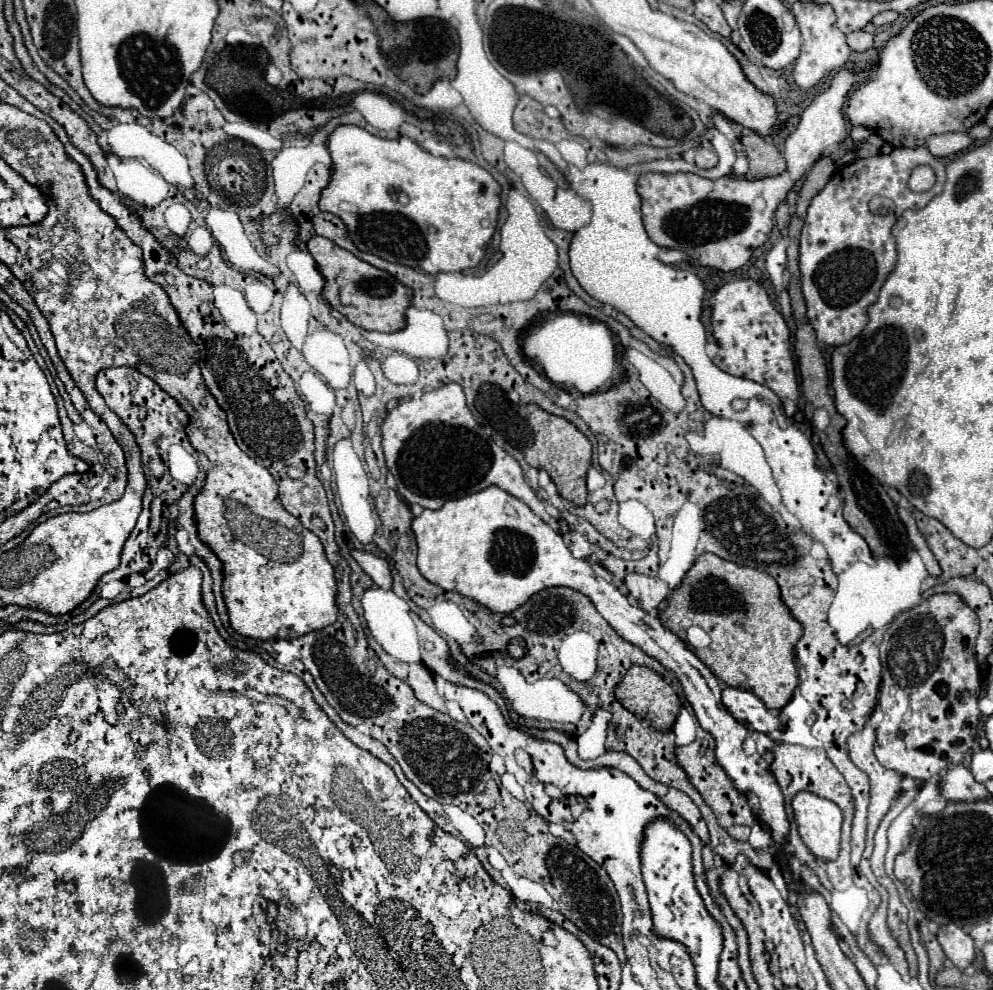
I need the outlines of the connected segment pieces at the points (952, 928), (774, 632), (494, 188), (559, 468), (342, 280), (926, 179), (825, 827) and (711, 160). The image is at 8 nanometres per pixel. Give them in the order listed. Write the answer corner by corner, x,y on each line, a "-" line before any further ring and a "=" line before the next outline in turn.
946,924
940,926
936,934
946,958
960,970
966,970
966,966
974,960
976,956
976,946
974,940
956,924
=
706,552
698,556
682,584
666,600
660,622
680,638
686,638
686,628
702,626
712,636
712,644
698,650
696,656
728,686
750,690
764,706
776,710
792,698
798,686
792,656
802,636
802,626
780,602
778,584
766,572
738,566
=
340,124
332,130
328,136
328,152
334,166
318,206
322,212
330,212
344,222
358,250
428,274
462,272
482,260
494,234
500,206
500,186
484,168
462,158
436,158
406,136
394,140
378,138
352,124
=
524,404
518,408
520,414
526,418
528,426
534,432
534,442
532,446
524,448
524,458
530,466
534,468
542,468
550,474
552,482
558,488
558,494
562,498
566,498
568,502
576,502
576,506
584,506
586,502
586,472
590,468
592,462
592,444
590,440
580,434
576,430
576,426
572,426
570,422
566,422
564,418
552,416
548,412
544,412
540,406
536,404
=
312,236
308,240
308,252
312,254
320,274
324,276
322,296
326,302
346,316
354,326
376,332
396,332
404,328
404,312
410,306
412,290
402,286
388,272
370,266
364,260
358,260
354,254
342,250
334,242
322,236
=
918,166
912,176
910,176
910,182
908,186
914,190
914,192
924,192
930,188
930,168
928,166
=
798,792
792,800
798,834
808,850
820,860
834,860
840,852
840,808
812,792
=
698,148
694,162
696,162
698,168
710,168
710,166
714,166
718,162
718,158
716,158
714,150
710,150
710,148

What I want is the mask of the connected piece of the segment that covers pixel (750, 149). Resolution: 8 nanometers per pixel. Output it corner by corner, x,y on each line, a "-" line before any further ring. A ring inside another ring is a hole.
754,132
744,134
742,138
744,152
750,162
750,172
754,178
764,178
764,176
776,176
784,172
784,156
782,152
774,146
772,140
762,138

